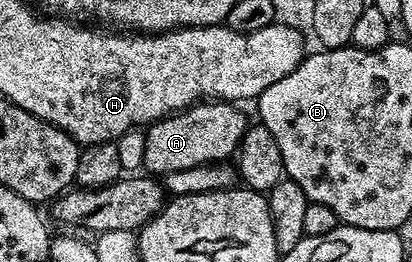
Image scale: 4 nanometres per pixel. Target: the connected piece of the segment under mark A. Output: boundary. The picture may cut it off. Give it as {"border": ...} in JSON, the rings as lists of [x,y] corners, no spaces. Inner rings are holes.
{"border":[[[205,100],[196,105],[172,114],[168,118],[162,118],[159,122],[147,127],[144,134],[145,158],[143,169],[152,176],[163,176],[170,172],[182,172],[182,168],[198,168],[198,164],[207,162],[223,162],[231,159],[239,151],[240,141],[244,131],[248,129],[249,119],[244,119],[244,114],[239,105],[219,100]]]}

